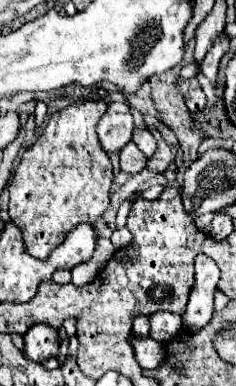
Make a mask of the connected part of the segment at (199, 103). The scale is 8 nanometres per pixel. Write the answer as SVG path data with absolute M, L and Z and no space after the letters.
M201 89L189 91L189 93L185 95L185 105L189 107L189 111L199 111L199 109L206 107L207 99L204 92L201 91Z

